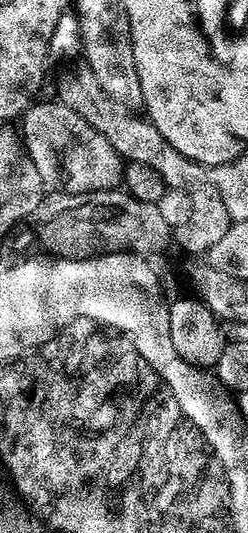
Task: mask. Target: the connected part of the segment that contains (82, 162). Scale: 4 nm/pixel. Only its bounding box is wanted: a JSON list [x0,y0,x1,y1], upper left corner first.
[19,102,123,198]

